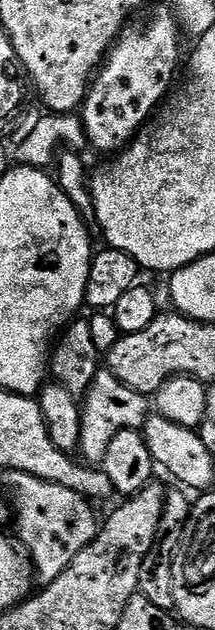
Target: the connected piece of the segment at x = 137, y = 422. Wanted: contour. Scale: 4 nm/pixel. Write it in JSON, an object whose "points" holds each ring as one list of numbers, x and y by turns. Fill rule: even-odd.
{"points":[[100,369,85,393,82,408,82,424,78,447,87,464,101,464,104,453,108,453,108,445,112,437,121,431,137,431,146,424,152,414,152,403,147,396,136,389,128,389,108,369]]}

